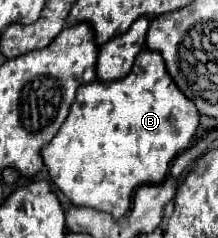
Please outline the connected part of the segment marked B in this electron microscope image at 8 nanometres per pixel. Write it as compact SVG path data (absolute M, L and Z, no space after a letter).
M143 50L129 76L113 82L95 80L77 90L77 102L71 104L65 124L57 136L41 148L41 158L49 170L51 182L75 204L89 206L111 214L113 218L125 216L131 206L133 192L143 184L159 184L169 172L171 160L187 150L195 138L199 126L199 112L185 94L177 90L165 70L165 62L159 52Z

